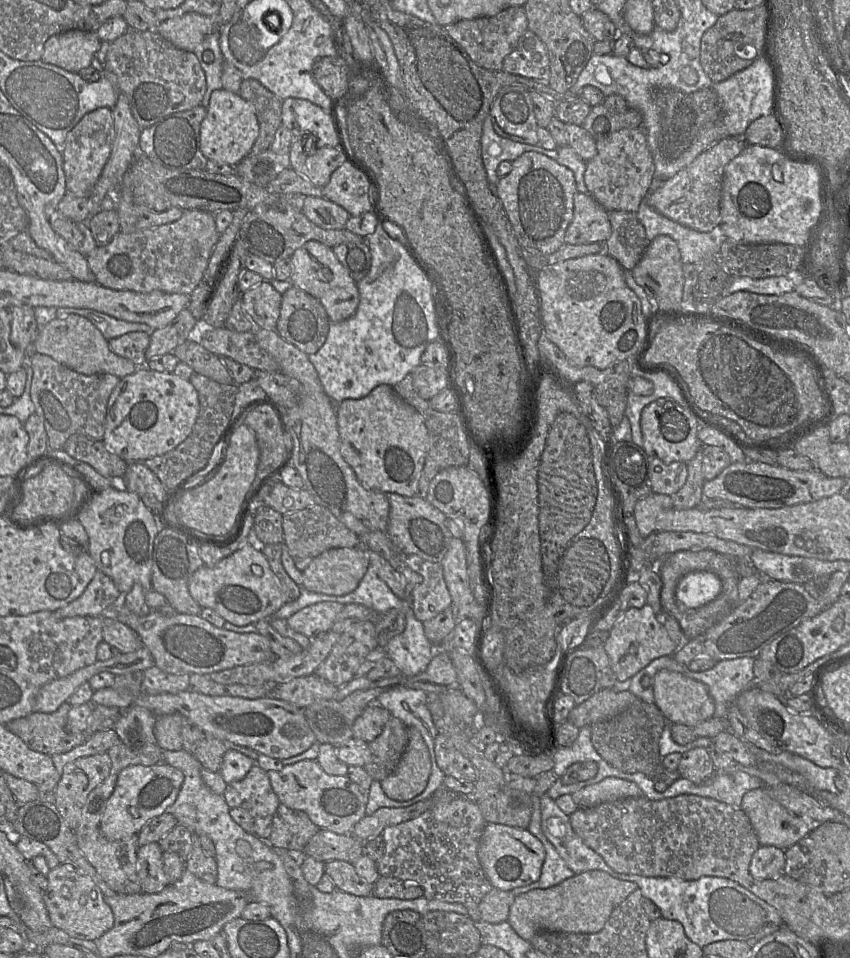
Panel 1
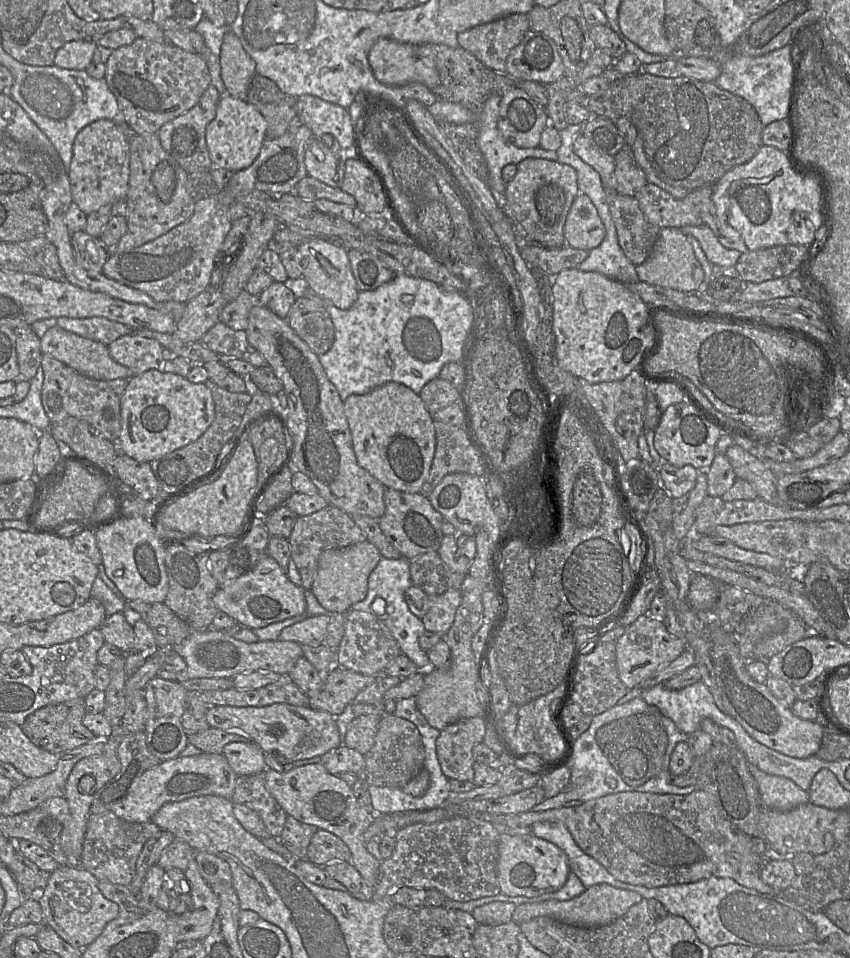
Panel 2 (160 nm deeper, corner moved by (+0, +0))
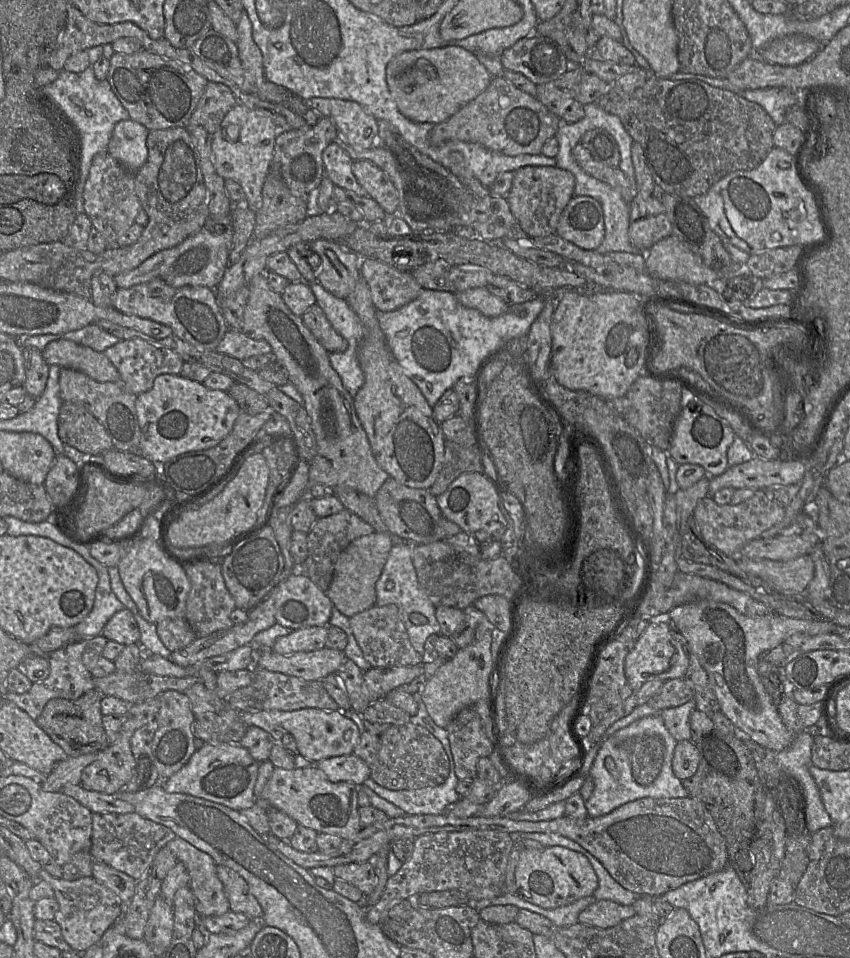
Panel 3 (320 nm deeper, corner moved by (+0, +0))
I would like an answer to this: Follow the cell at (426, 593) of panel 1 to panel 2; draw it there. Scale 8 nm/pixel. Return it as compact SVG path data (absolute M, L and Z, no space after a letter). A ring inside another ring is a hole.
M450 588L440 595L428 596L430 597L430 608L423 616L422 622L427 631L444 637L450 629L455 612L461 603L460 590Z

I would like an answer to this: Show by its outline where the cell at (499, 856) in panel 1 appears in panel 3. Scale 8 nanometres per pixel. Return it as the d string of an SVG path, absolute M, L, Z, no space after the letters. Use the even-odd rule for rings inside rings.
M562 846L523 848L515 870L515 882L516 893L513 894L543 908L557 908L592 896L599 884L589 860L581 853Z

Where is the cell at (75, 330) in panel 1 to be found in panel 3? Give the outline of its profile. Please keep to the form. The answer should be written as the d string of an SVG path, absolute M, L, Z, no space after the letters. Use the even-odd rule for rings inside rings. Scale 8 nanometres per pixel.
M59 339L46 345L42 351L46 363L71 368L85 373L98 382L118 382L120 373L103 352L76 342Z

